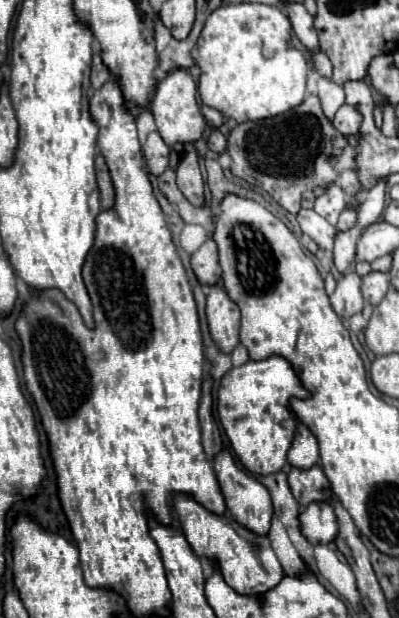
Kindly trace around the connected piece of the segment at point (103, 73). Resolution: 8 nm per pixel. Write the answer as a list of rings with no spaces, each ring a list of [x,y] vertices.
[[[93,56],[93,64],[91,64],[91,86],[93,90],[99,90],[101,84],[105,84],[109,80],[109,72],[103,66],[103,62],[99,60],[99,56]]]

